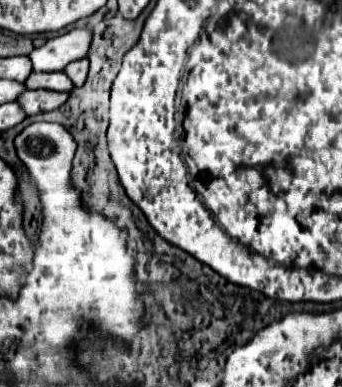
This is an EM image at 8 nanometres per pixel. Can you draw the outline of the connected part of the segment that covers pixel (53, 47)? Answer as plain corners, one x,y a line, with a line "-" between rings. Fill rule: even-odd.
72,29
46,41
30,53
34,71
62,71
68,63
84,59
92,41
92,31

